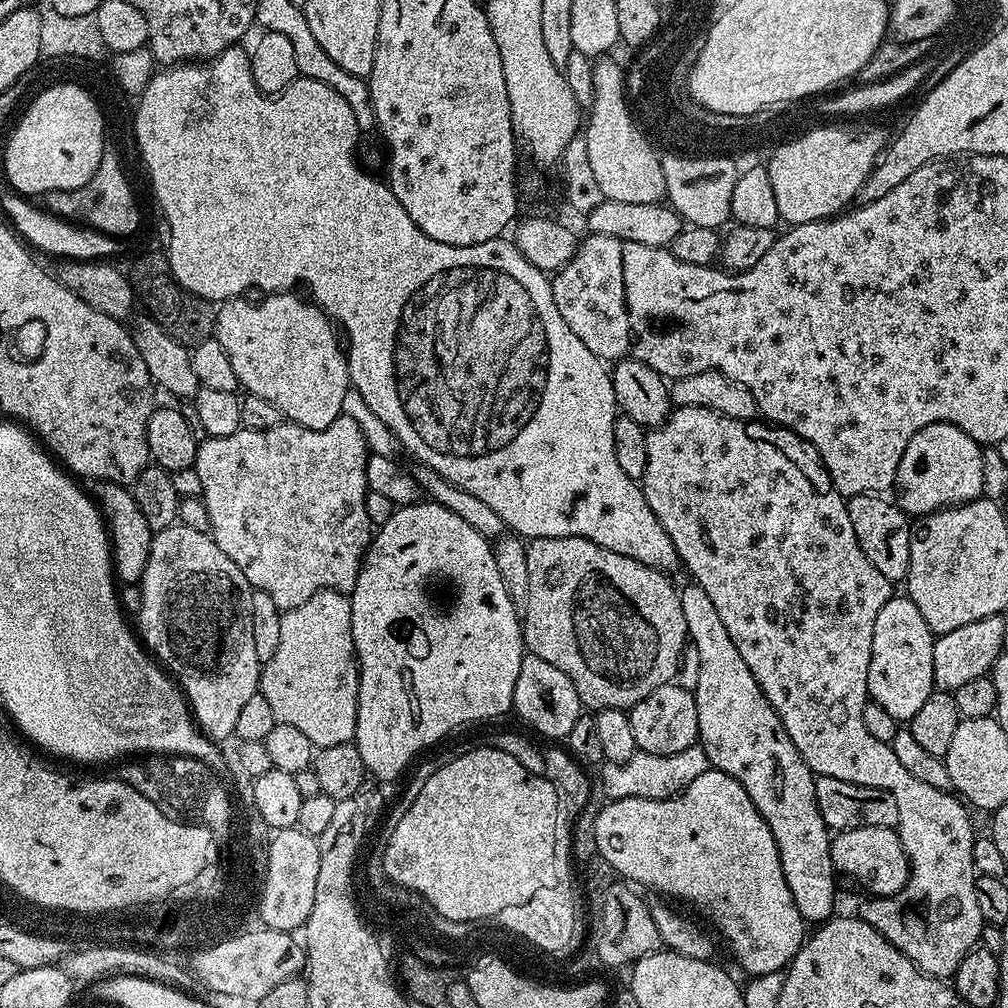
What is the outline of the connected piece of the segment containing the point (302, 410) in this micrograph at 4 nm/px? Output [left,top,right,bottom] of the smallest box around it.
[214,290,350,430]

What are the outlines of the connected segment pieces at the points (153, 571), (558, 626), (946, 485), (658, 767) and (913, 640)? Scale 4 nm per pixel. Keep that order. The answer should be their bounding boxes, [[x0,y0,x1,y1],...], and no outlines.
[[138,522,262,742],[522,536,689,710],[894,424,985,518],[599,746,710,800],[868,594,936,722]]

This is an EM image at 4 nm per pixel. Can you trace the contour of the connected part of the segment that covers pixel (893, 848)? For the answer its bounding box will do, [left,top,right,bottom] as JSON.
[830,826,908,897]

